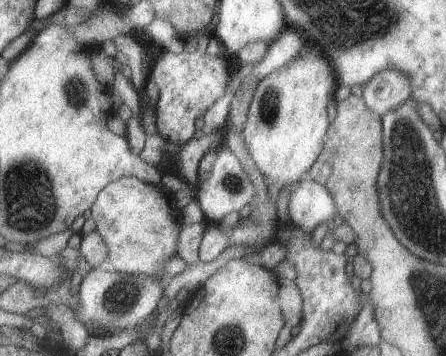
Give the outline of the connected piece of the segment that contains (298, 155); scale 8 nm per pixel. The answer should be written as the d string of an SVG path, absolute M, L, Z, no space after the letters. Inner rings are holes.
M308 42L298 58L259 81L241 133L249 155L262 173L264 187L293 189L312 168L327 139L327 110L336 88L329 60Z

